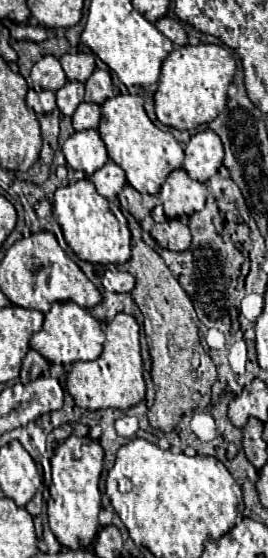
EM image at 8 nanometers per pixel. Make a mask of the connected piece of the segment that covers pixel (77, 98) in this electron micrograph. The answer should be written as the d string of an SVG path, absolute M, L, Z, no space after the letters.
M67 82L63 88L59 88L55 92L57 96L57 108L65 114L71 116L75 112L75 108L83 102L83 84L81 82Z

